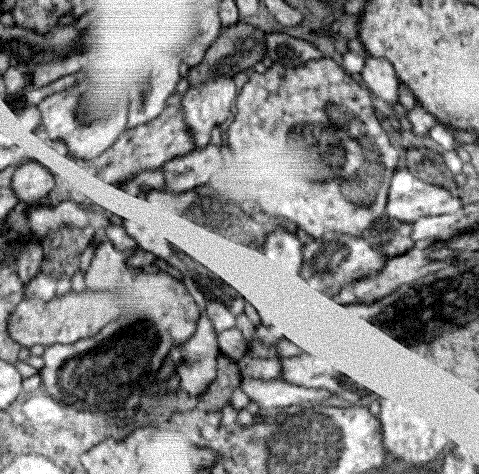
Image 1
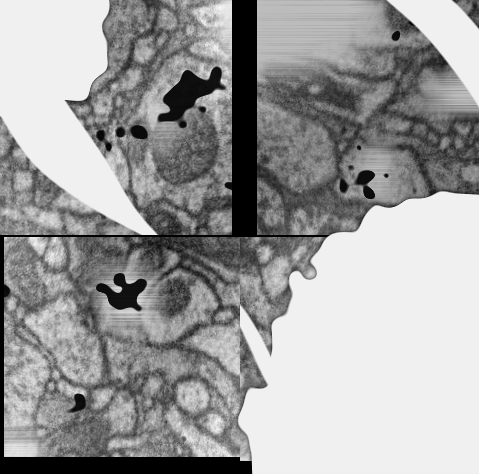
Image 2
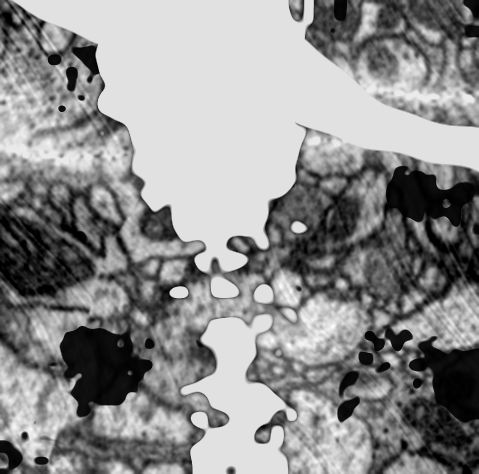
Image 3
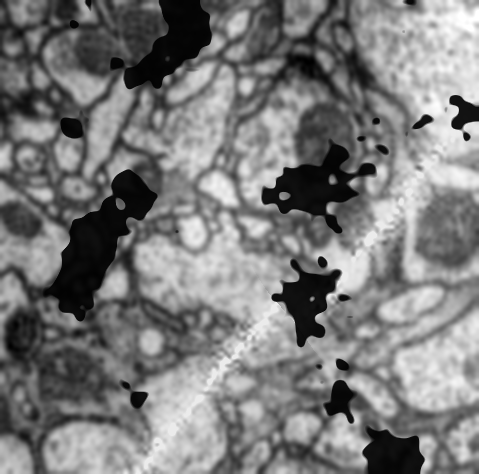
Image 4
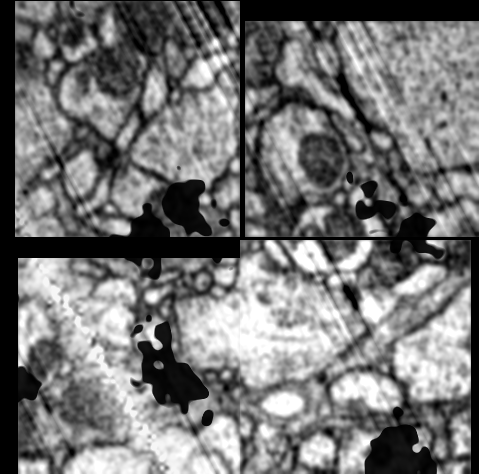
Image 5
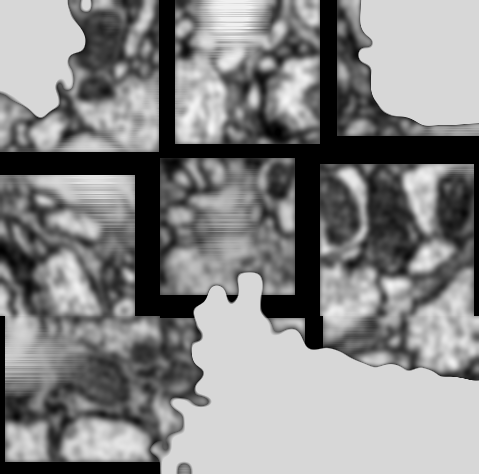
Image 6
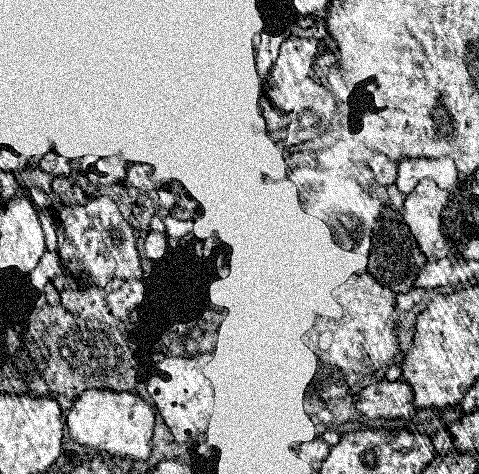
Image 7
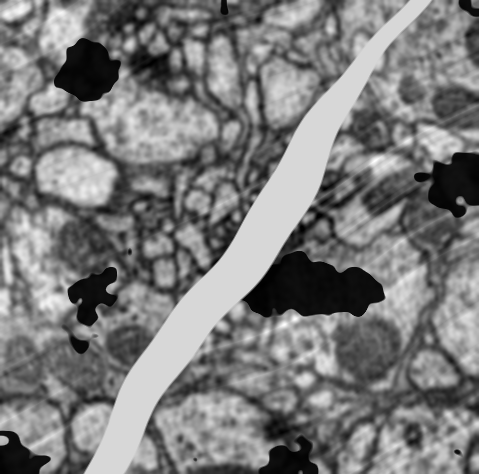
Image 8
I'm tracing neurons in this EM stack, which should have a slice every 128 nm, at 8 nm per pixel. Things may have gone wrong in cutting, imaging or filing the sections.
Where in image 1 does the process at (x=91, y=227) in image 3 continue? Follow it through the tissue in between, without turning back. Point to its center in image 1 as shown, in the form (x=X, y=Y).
(x=389, y=236)

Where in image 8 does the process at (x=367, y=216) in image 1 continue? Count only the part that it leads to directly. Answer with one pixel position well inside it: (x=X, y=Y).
(x=288, y=90)

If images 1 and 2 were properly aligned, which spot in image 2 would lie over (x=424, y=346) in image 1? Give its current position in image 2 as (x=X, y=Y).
(x=319, y=134)

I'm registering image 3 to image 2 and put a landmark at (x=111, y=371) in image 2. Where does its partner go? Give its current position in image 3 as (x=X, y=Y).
(x=352, y=159)

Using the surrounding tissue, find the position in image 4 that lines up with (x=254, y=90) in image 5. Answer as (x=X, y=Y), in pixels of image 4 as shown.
(x=260, y=60)

